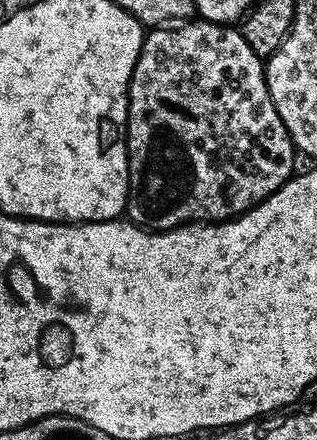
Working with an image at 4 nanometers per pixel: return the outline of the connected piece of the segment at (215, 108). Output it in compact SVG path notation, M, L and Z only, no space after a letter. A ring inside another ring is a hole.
M188 20L178 24L168 24L162 28L151 28L144 33L143 47L137 56L137 64L131 73L131 83L127 86L127 167L129 168L129 192L127 193L126 217L145 230L172 230L186 226L188 222L225 222L236 218L247 210L252 210L258 202L264 202L277 188L287 183L296 169L297 151L291 142L289 132L277 116L277 108L269 96L265 62L245 44L242 29L221 22Z

